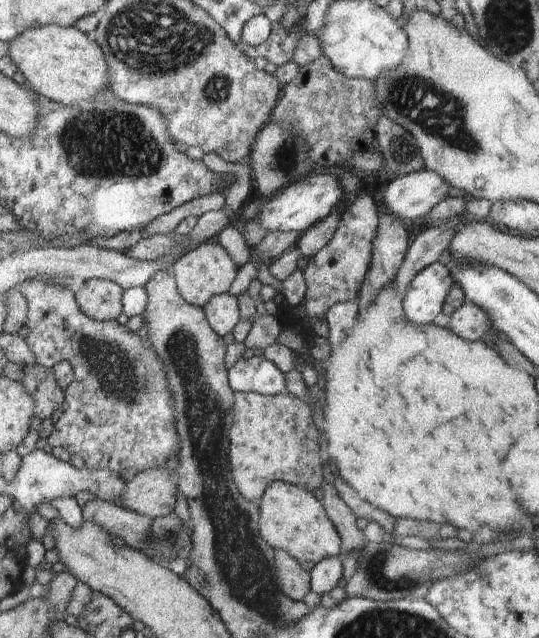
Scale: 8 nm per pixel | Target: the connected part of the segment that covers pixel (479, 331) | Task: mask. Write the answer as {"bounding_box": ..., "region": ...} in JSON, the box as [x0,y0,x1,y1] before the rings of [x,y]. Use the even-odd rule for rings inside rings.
{"bounding_box":[448,301,493,341],"region":[[[466,301],[448,322],[448,329],[467,341],[480,341],[480,338],[493,330],[490,317],[481,306],[472,301]]]}

